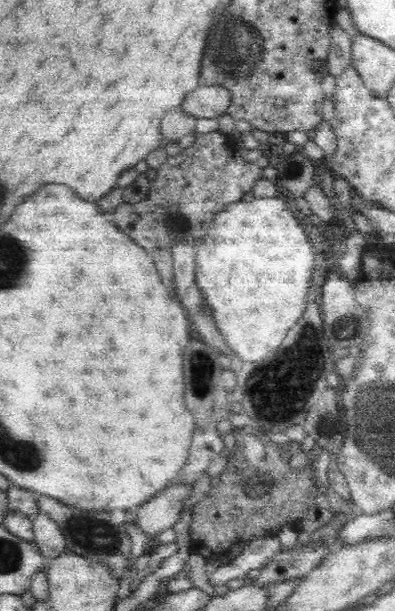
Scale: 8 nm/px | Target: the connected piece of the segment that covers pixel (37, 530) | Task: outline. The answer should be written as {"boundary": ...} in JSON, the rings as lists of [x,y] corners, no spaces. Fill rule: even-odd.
{"boundary":[[[37,513],[30,523],[34,534],[33,545],[44,560],[57,558],[65,552],[62,532],[46,514]]]}

